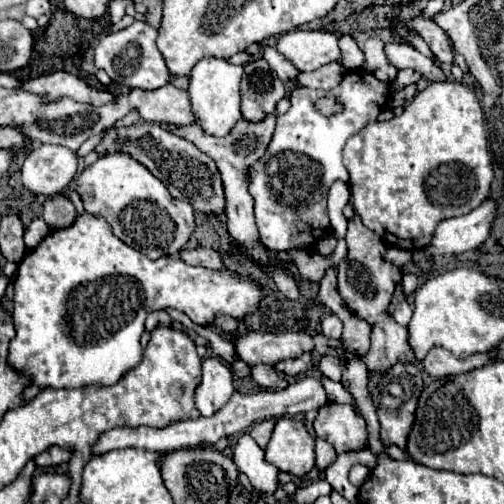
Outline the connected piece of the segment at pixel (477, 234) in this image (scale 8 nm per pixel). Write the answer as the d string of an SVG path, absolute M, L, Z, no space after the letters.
M486 200L472 212L456 218L442 220L424 252L428 256L444 256L444 254L462 254L478 248L490 232L492 220L496 216L496 204Z

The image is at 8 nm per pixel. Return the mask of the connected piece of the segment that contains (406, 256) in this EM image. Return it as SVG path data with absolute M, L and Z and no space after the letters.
M390 248L386 252L386 260L390 260L392 264L398 264L402 268L404 264L408 264L412 260L412 252L410 250L400 250L400 248Z

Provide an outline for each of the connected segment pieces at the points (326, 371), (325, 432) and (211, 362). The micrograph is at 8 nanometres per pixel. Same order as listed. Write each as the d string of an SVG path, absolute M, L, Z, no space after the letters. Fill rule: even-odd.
M324 356L322 362L320 362L320 370L326 378L334 378L338 374L340 378L340 372L342 372L342 366L340 366L340 360L336 356Z
M338 402L324 404L314 420L314 432L316 436L328 440L338 454L358 452L360 448L368 446L366 420L350 404L338 404ZM346 438L358 438L358 440L348 442Z
M206 358L202 362L202 382L196 388L196 408L202 416L218 412L232 396L232 372L218 358Z

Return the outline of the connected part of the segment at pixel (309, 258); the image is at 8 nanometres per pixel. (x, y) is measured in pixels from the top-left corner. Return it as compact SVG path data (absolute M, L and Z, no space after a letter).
M338 240L338 246L334 250L332 256L324 258L324 256L318 256L314 252L294 252L294 256L290 256L290 252L270 252L272 256L278 256L280 260L286 260L288 264L292 264L300 278L302 280L314 280L314 282L320 282L320 278L324 276L324 270L328 266L334 266L338 264L344 256L346 256L346 242L344 240Z

